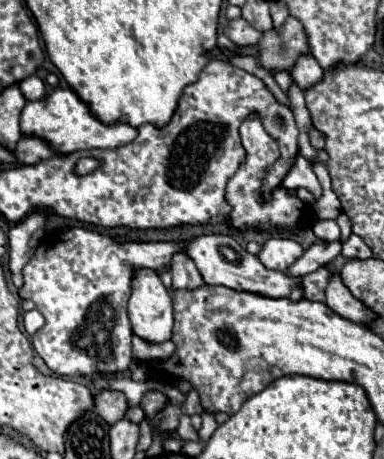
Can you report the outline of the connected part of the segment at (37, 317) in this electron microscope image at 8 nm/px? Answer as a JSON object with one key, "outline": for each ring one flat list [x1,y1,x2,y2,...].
{"outline":[[31,310,31,312,27,312,27,314,23,316,23,326,25,326,25,330,27,330,29,336,37,334,37,332,43,328,43,324,45,324,45,318,43,318,41,312,37,312,37,310]]}

